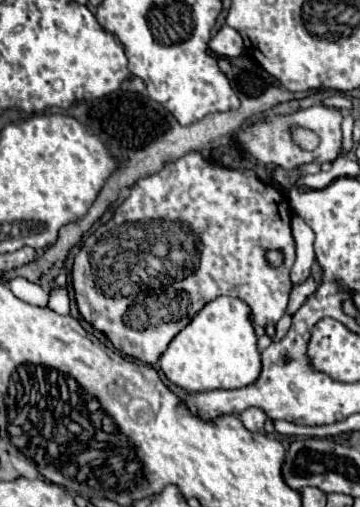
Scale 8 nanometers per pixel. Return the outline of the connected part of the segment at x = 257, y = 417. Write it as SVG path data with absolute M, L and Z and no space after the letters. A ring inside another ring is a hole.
M251 407L251 409L243 411L239 417L241 417L243 425L245 425L249 431L253 431L253 433L263 431L263 423L265 423L265 419L267 419L267 417L263 415L263 411L259 411L257 407Z

